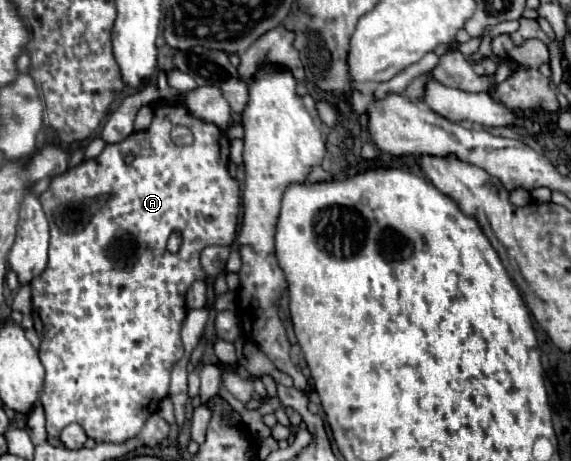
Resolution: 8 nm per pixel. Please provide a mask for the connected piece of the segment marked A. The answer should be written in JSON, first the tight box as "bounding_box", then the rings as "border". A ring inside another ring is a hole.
{"bounding_box":[31,99,240,441],"border":[[[158,99],[152,105],[154,111],[154,121],[150,125],[148,131],[142,133],[132,133],[130,137],[126,137],[120,143],[114,145],[106,145],[104,151],[92,159],[92,161],[82,161],[80,165],[76,165],[74,169],[68,169],[66,173],[62,173],[60,177],[56,177],[52,181],[52,185],[48,187],[48,191],[44,191],[40,195],[44,213],[50,221],[50,243],[48,251],[48,262],[45,271],[31,282],[32,289],[32,305],[34,305],[34,317],[38,323],[36,325],[36,333],[40,337],[40,361],[46,369],[46,377],[44,377],[44,389],[40,395],[40,401],[44,405],[44,413],[46,413],[46,431],[50,437],[58,437],[60,431],[70,425],[70,423],[78,423],[88,437],[94,437],[96,441],[126,441],[128,437],[138,435],[138,431],[142,429],[144,421],[158,411],[158,405],[164,397],[168,397],[168,385],[170,385],[170,371],[172,365],[176,361],[182,359],[184,355],[184,347],[180,341],[180,327],[182,321],[186,317],[186,305],[184,305],[184,295],[188,285],[192,285],[198,277],[206,279],[206,273],[200,265],[200,253],[204,247],[208,245],[232,245],[232,241],[236,239],[236,225],[238,225],[238,205],[240,205],[240,191],[238,191],[238,183],[230,177],[228,173],[228,153],[230,153],[230,141],[228,137],[210,123],[204,123],[196,117],[192,117],[184,105],[174,103],[174,101],[164,101]],[[176,125],[186,125],[192,129],[194,135],[194,143],[188,147],[178,147],[172,139],[170,139],[170,131]],[[126,153],[134,153],[134,161],[132,165],[124,163],[124,155]],[[178,231],[182,235],[182,245],[178,253],[168,253],[166,251],[166,241],[170,237],[170,233]]]}

